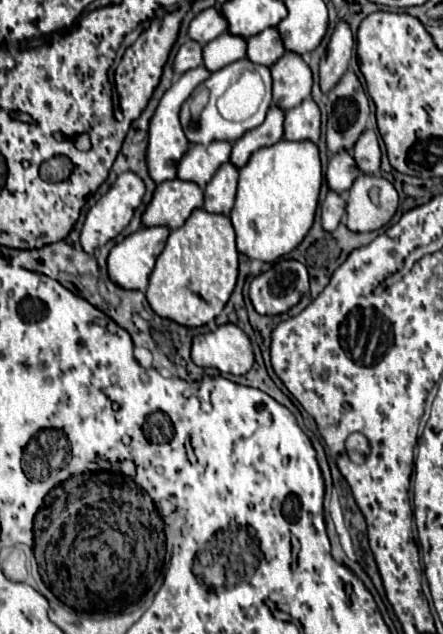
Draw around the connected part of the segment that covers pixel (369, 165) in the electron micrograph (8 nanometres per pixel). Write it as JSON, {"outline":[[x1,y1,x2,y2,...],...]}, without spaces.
{"outline":[[366,130,360,140,356,142,352,156,360,168,360,172,368,174,368,176,376,176,380,170,380,146,378,146,378,138,372,130]]}

